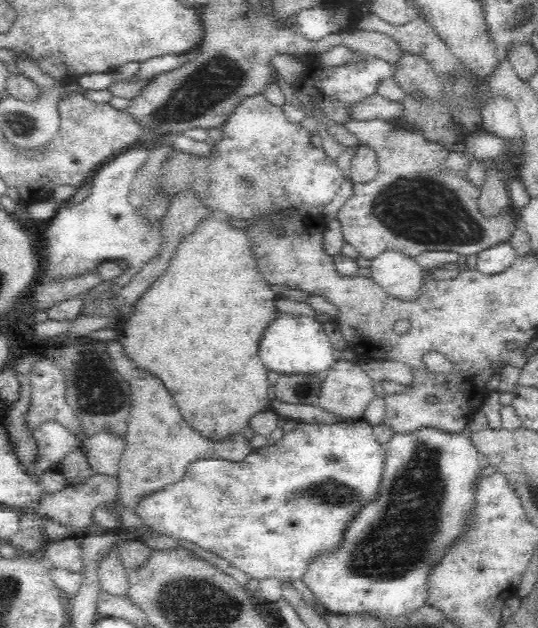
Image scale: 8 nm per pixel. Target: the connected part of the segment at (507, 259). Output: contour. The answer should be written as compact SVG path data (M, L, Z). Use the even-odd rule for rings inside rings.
M499 244L495 248L487 248L471 260L471 268L475 268L479 274L485 276L497 276L511 268L517 262L515 248L511 244Z

